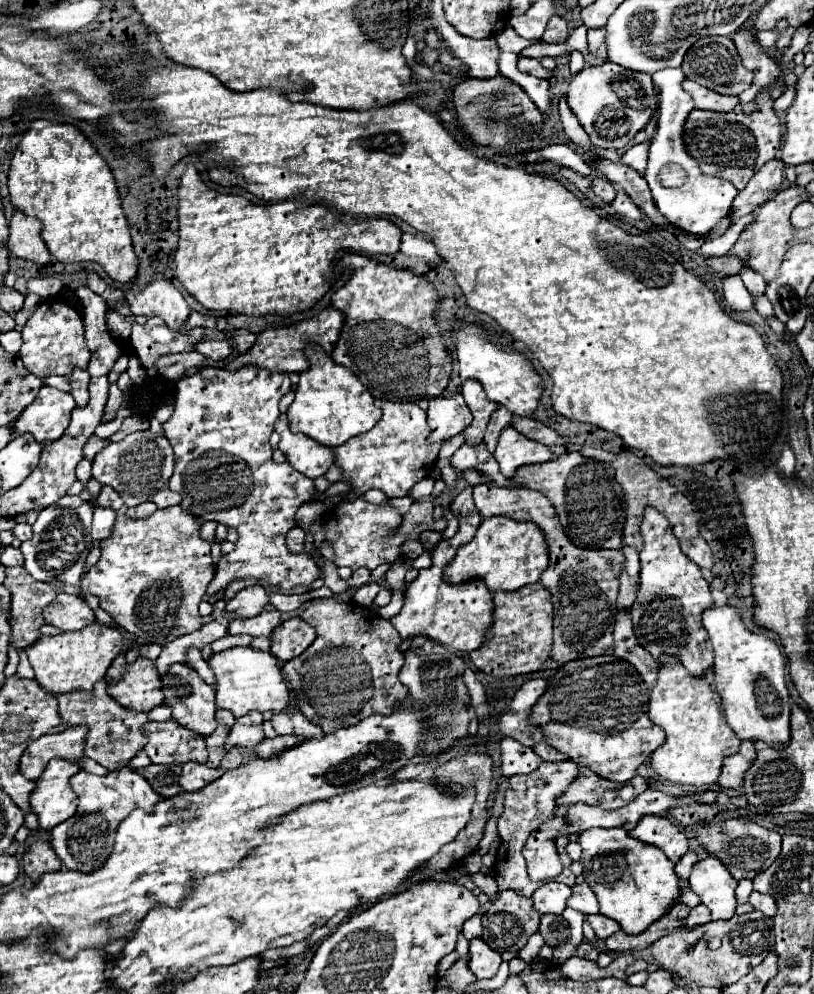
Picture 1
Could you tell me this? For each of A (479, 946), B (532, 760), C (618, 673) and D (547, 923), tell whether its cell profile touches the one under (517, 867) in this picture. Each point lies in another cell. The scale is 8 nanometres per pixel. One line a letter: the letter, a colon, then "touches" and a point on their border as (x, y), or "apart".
A: apart
B: touches (527, 773)
C: touches (574, 762)
D: apart

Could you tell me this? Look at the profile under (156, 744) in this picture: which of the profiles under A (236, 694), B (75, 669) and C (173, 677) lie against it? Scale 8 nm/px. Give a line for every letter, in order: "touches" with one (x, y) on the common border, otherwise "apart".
A: apart
B: apart
C: touches (188, 728)

